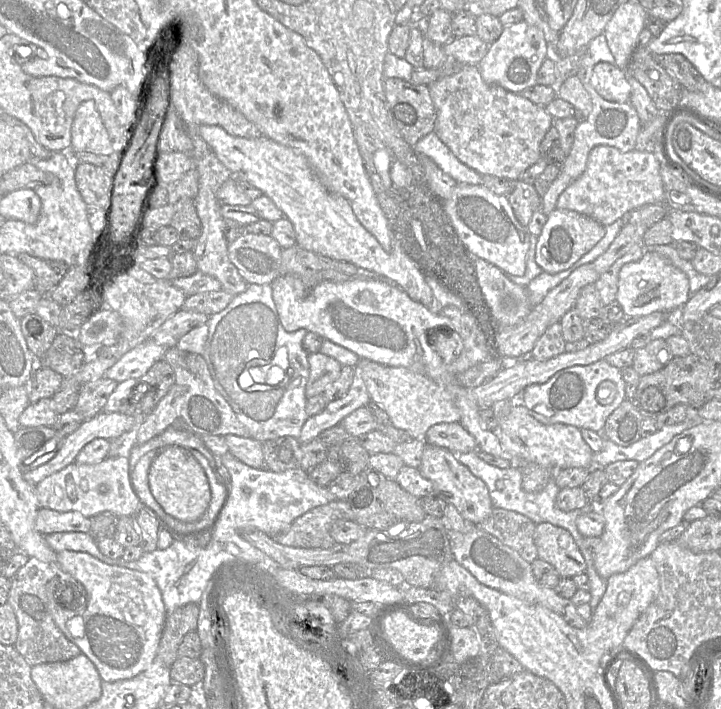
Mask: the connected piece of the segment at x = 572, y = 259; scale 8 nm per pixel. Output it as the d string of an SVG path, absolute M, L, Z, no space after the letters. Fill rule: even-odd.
M555 208L547 217L536 244L536 263L549 274L571 267L588 253L605 235L605 227L596 220L575 211Z

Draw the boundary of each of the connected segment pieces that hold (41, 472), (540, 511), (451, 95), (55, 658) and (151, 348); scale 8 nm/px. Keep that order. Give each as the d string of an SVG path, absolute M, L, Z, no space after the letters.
M100 412L90 419L86 419L80 427L68 435L61 449L55 457L43 466L23 474L24 479L36 486L44 478L64 469L75 462L83 447L97 438L113 440L122 434L136 429L144 417L122 413Z
M475 452L465 454L453 454L455 454L456 459L461 464L469 468L470 472L474 476L478 477L486 484L494 508L502 508L522 514L528 517L536 525L540 523L550 523L569 531L586 562L586 574L590 583L589 592L591 595L589 605L593 614L594 610L598 606L606 591L607 579L602 578L597 573L594 566L593 554L585 547L584 536L579 533L576 526L577 518L582 515L587 509L576 509L568 512L560 510L556 506L556 498L561 489L556 485L553 478L549 480L542 491L537 493L528 493L522 489L522 473L517 466L511 466L510 468L501 469L488 464L487 462L482 460Z
M461 65L428 86L436 109L434 132L462 163L479 174L519 180L520 175L542 157L540 145L554 119L544 106L499 85L486 83L478 65Z
M30 557L28 563L20 568L11 579L8 603L13 607L18 621L18 638L13 646L31 666L67 661L82 653L81 649L68 640L56 625L48 605L47 584L58 576L56 569L59 569L57 562L46 563L37 558Z
M148 339L125 353L106 371L105 376L118 383L128 379L140 379L163 358L166 350L166 347Z

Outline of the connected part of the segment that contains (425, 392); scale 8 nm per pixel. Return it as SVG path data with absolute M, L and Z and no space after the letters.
M359 359L354 367L360 369L361 377L366 385L369 397L389 416L392 424L406 431L412 439L424 439L427 430L439 423L454 423L460 421L460 412L444 395L441 388L430 378L403 367L389 367L368 359Z

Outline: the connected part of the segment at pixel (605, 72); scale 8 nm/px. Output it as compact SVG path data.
M599 62L594 65L591 85L596 92L610 102L626 103L631 96L631 85L625 70L615 64Z

